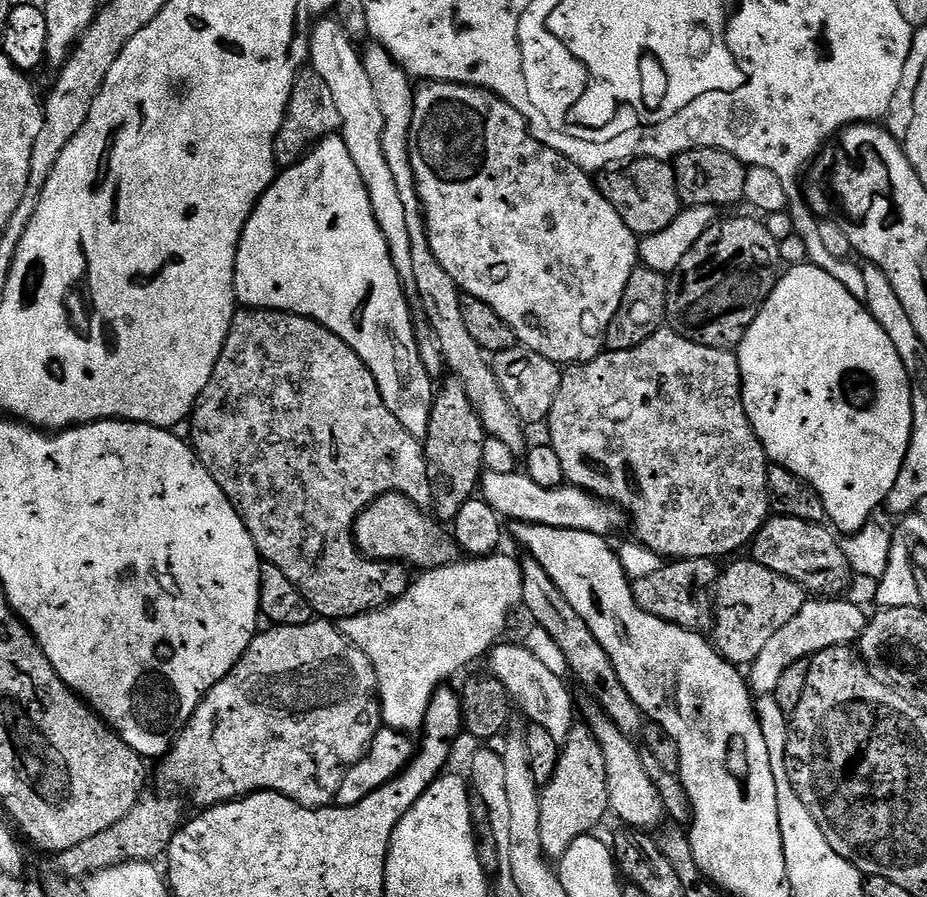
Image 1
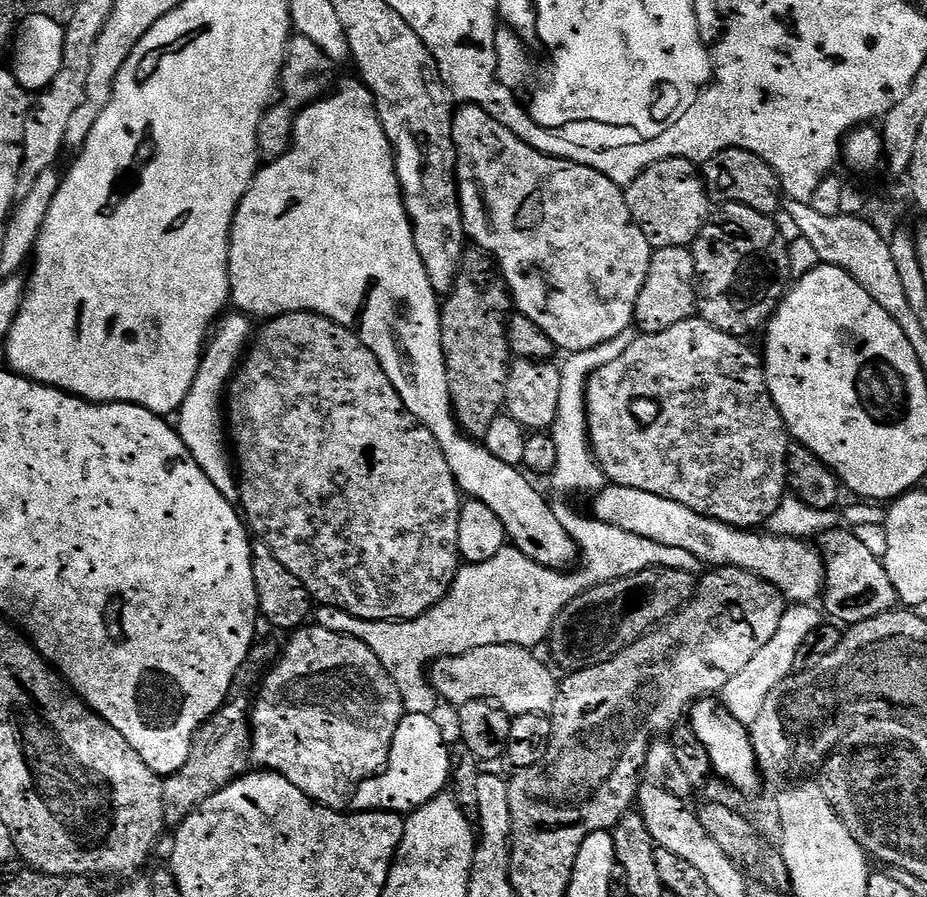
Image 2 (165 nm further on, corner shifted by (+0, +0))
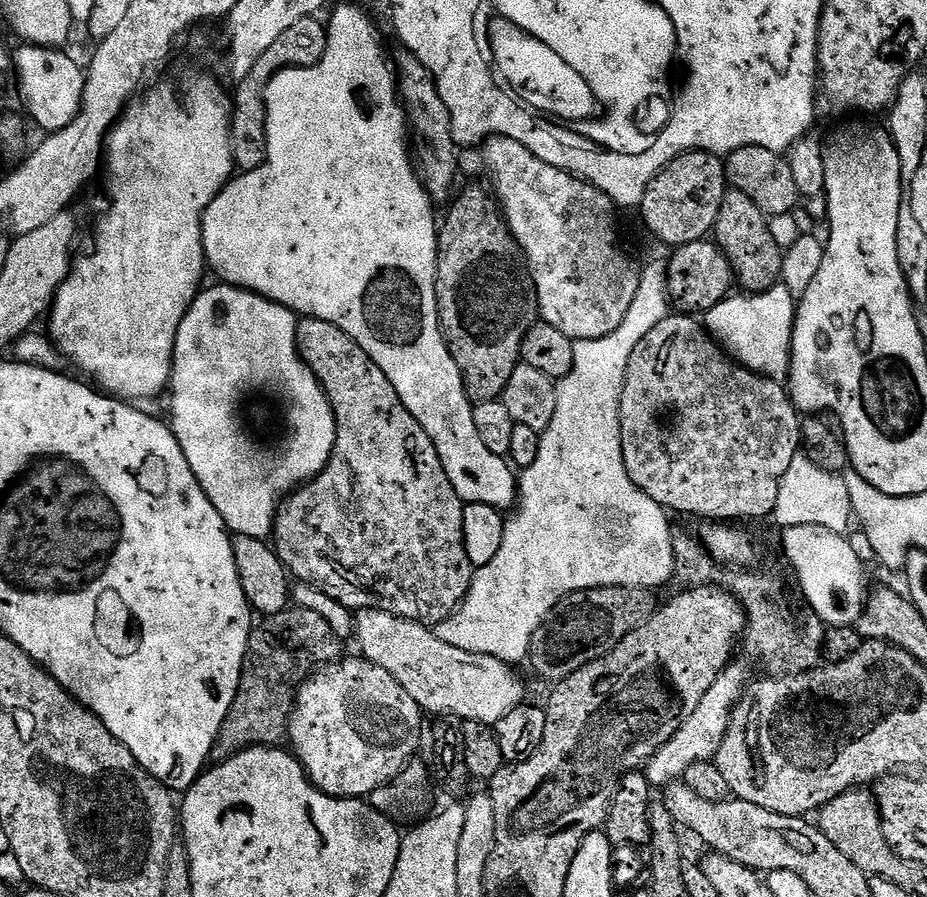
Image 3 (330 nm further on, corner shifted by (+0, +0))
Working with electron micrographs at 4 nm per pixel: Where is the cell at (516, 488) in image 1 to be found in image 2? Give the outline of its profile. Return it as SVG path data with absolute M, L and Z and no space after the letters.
M605 486L595 493L590 509L591 515L604 524L614 526L618 530L626 530L630 534L638 534L638 538L646 538L650 542L658 542L658 546L670 546L674 550L686 550L686 554L694 554L694 558L700 560L704 566L727 566L729 568L741 568L760 576L766 582L770 582L780 593L785 601L792 604L812 604L822 592L822 561L815 547L803 540L791 540L788 536L773 536L763 534L756 530L741 530L731 528L728 524L722 524L717 520L711 520L708 516L702 516L682 506L680 502L674 502L670 498L662 498L658 494L646 494L646 490L634 490L633 488L618 488Z

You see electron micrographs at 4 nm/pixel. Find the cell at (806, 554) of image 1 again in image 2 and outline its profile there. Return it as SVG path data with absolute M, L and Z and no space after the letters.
M837 526L830 532L823 532L818 538L818 555L822 561L822 601L824 600L822 608L827 615L829 612L833 616L829 616L833 621L844 626L851 626L866 622L883 612L893 611L897 607L898 601L894 586L890 582L890 576L884 569L883 559L870 554L866 547L858 542L852 530L843 532L842 528Z

